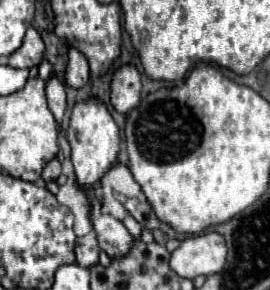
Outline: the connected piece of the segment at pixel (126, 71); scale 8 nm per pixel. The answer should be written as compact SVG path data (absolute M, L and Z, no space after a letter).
M134 65L120 67L112 77L110 89L112 89L112 93L110 93L112 107L122 115L130 113L140 103L140 73L138 73L138 69Z

